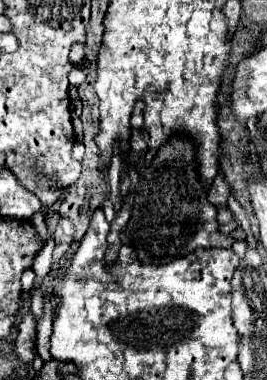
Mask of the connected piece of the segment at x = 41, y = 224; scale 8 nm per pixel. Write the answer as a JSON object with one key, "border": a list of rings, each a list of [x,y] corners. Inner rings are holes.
{"border":[[[37,211],[29,221],[31,221],[31,225],[35,227],[39,239],[41,239],[41,241],[47,241],[47,217],[45,217],[45,213],[43,213],[43,211]]]}

